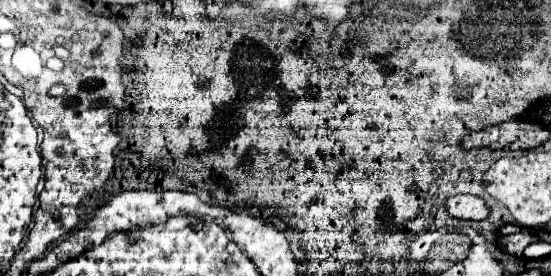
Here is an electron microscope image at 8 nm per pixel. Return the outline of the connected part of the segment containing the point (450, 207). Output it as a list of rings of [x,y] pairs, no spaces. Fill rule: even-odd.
[[[471,194],[447,198],[445,210],[451,218],[457,218],[457,220],[485,220],[489,214],[485,202]]]

